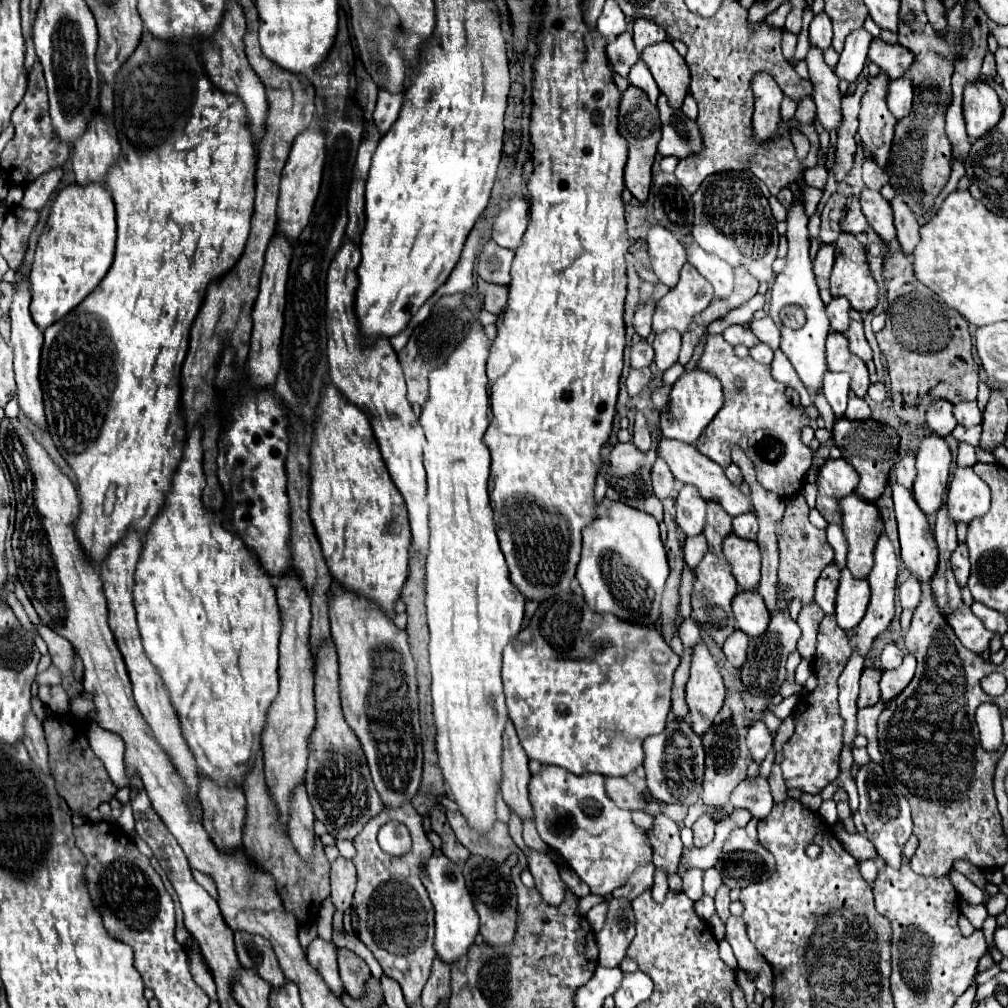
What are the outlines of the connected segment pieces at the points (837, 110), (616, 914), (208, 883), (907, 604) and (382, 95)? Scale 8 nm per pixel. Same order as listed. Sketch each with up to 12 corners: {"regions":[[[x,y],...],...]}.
{"regions":[[[818,48],[806,64],[814,84],[818,122],[834,132],[842,124],[842,98],[832,68]],[[610,898],[596,934],[598,964],[620,966],[632,938],[630,902]],[[192,870],[194,880],[216,898],[214,880],[198,870]],[[914,576],[900,584],[902,608],[920,604],[920,582]],[[378,90],[376,126],[386,134],[400,116],[404,92]]]}

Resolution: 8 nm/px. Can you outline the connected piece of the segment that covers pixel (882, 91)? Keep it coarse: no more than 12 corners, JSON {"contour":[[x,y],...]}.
{"contour":[[888,76],[870,78],[858,136],[880,168],[896,126],[886,106]]}

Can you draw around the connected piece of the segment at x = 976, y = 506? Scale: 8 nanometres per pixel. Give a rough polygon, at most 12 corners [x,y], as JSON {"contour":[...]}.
{"contour":[[956,466],[948,514],[970,522],[990,508],[990,490],[970,466]]}

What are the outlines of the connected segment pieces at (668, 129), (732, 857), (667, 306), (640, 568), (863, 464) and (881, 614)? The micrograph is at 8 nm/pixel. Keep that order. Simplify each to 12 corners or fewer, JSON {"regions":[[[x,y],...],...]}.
{"regions":[[[658,98],[658,152],[680,160],[702,150],[696,120]],[[744,828],[724,842],[716,868],[726,886],[768,880],[776,860]],[[684,264],[656,306],[654,334],[684,334],[714,298],[712,284]],[[614,502],[582,530],[592,612],[658,626],[658,522]],[[848,400],[834,444],[860,474],[856,494],[874,502],[898,458],[898,434]],[[886,532],[874,548],[868,576],[872,598],[858,624],[856,648],[872,640],[894,618],[898,556]]]}

